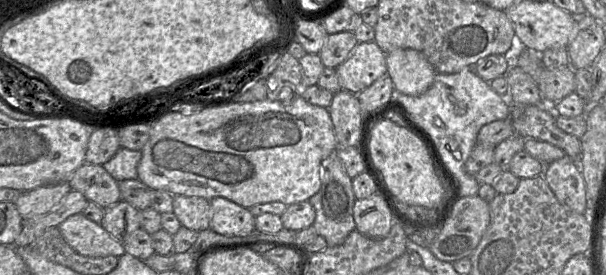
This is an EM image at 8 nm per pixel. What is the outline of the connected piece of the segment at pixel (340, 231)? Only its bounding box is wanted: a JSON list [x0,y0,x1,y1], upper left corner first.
[308,192,355,246]

